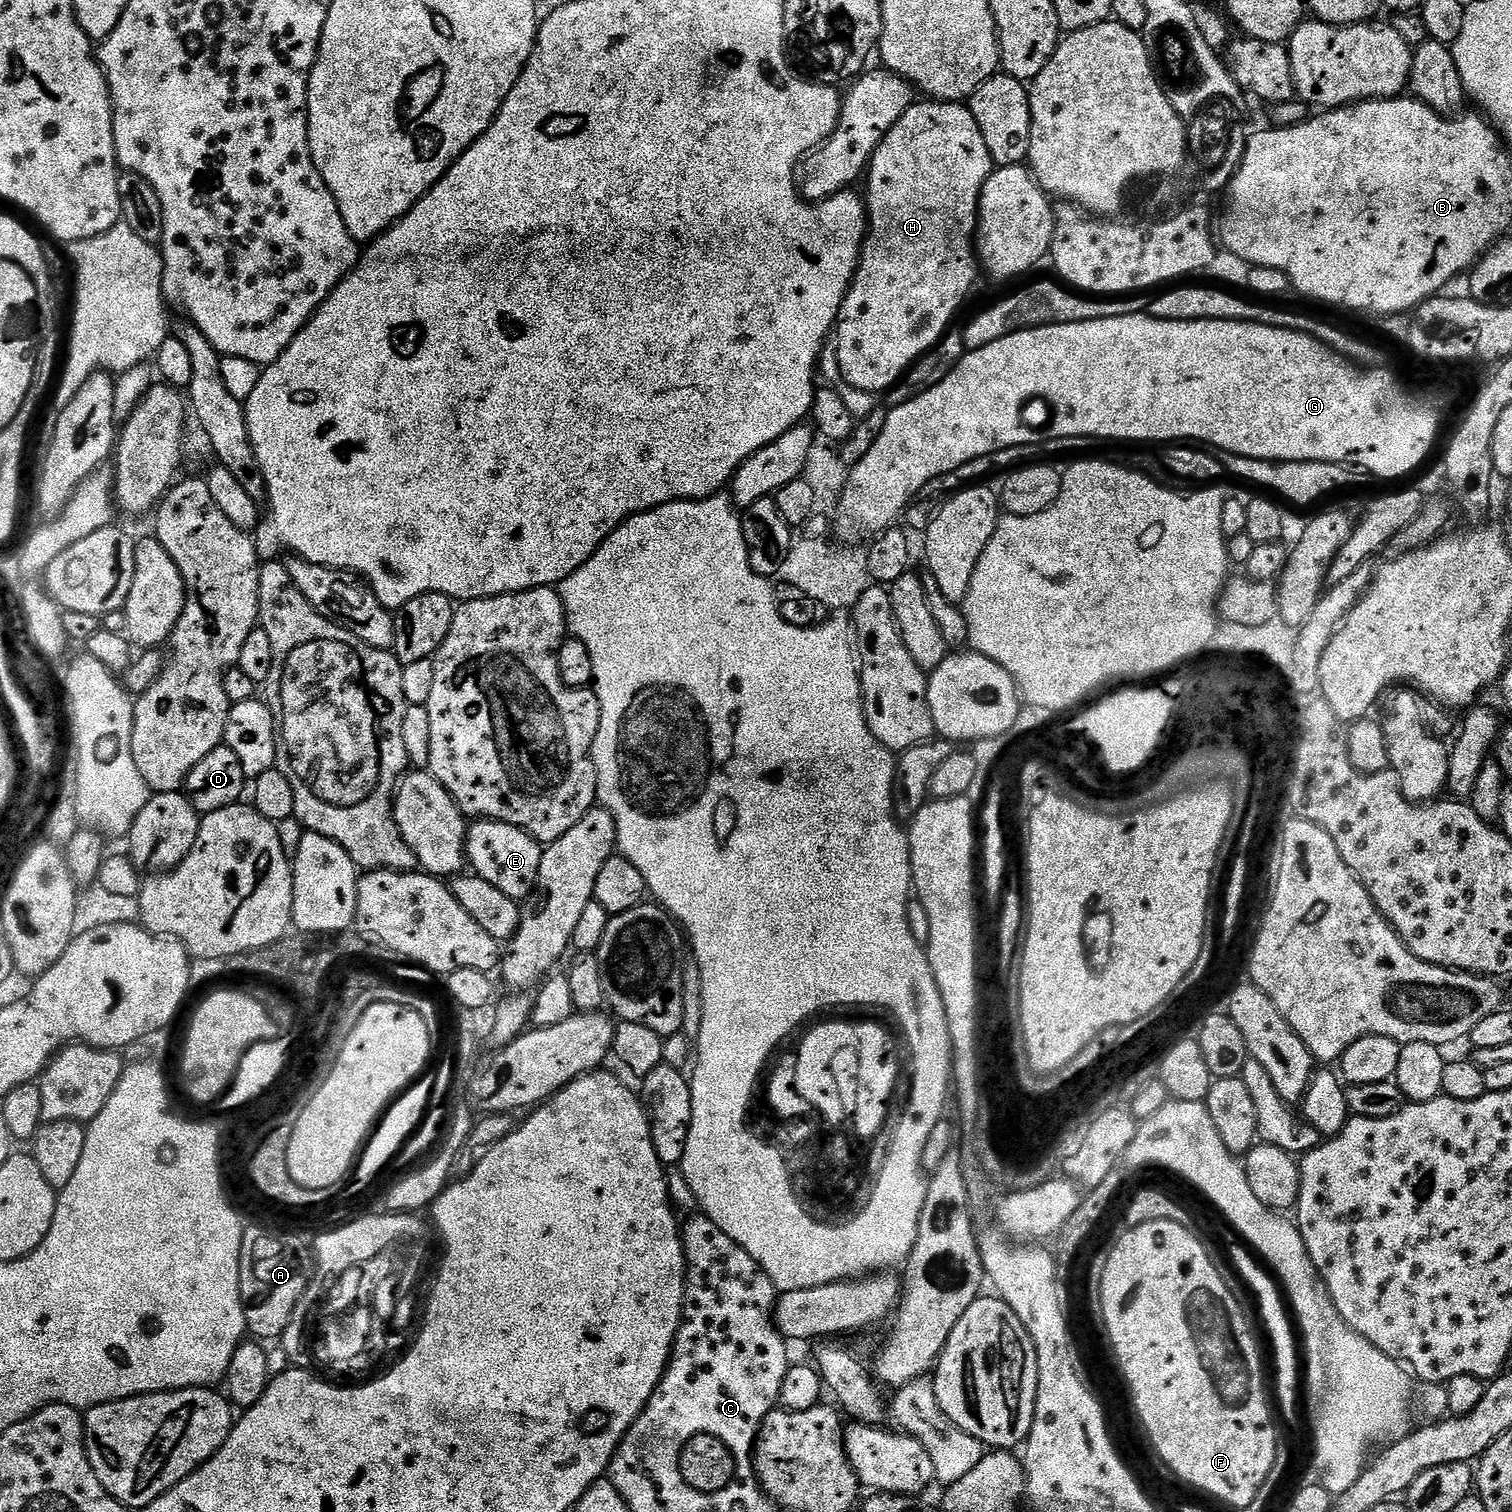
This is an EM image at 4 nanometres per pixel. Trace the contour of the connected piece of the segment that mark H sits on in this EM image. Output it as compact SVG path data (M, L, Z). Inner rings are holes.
M914 102L898 122L882 138L872 155L872 162L866 172L868 192L866 191L866 207L868 209L868 234L864 237L864 248L860 251L860 265L852 284L848 287L846 298L840 307L840 316L836 319L834 329L834 347L845 382L864 392L882 394L886 391L923 352L928 352L944 336L948 323L956 316L956 311L964 304L968 291L976 284L976 268L978 272L978 257L976 254L975 234L980 223L980 195L982 186L986 186L988 175L994 171L992 155L986 150L986 138L982 138L982 130L978 130L978 122L974 122L971 107L960 102Z

